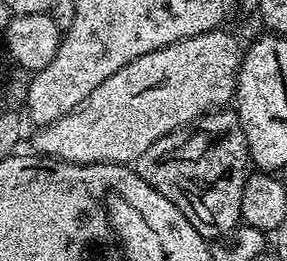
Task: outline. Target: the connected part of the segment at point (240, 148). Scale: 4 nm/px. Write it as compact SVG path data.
M235 110L210 111L207 115L200 116L198 127L204 131L196 131L193 135L173 133L154 141L154 145L150 145L150 149L146 149L146 153L142 153L142 157L136 159L134 169L142 177L142 181L146 181L146 185L162 193L166 201L170 201L184 214L186 221L190 221L190 225L198 229L200 236L209 241L218 241L242 223L242 189L250 174L248 146Z

